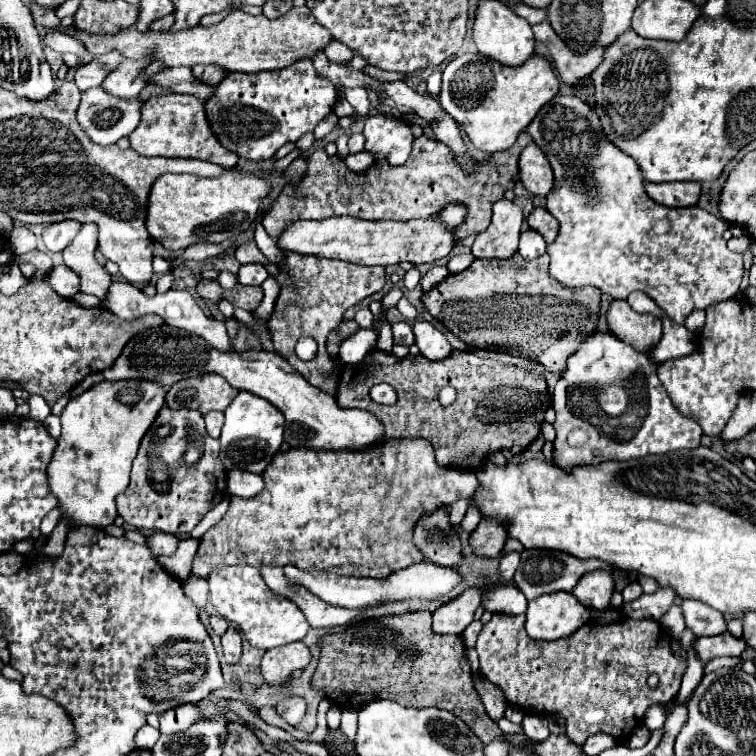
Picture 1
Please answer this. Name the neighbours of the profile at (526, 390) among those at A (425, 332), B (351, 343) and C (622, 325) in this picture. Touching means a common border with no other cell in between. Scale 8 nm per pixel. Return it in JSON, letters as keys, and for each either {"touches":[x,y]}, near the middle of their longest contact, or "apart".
{"A":{"touches":[435,360]},"B":{"touches":[362,360]},"C":"apart"}

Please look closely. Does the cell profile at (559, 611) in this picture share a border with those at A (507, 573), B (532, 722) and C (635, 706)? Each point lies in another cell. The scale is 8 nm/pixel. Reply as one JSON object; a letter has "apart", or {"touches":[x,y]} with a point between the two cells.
{"A":"apart","B":"apart","C":{"touches":[550,640]}}

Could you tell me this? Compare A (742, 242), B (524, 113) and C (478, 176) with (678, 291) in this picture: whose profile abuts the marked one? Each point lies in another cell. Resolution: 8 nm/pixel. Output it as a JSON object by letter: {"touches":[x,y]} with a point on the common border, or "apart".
{"A":{"touches":[731,250]},"B":{"touches":[538,112]},"C":{"touches":[529,135]}}

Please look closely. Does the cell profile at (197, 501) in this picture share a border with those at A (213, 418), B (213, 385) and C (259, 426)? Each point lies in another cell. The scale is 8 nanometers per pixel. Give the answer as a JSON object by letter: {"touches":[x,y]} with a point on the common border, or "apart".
{"A":{"touches":[206,430]},"B":{"touches":[185,408]},"C":{"touches":[219,455]}}

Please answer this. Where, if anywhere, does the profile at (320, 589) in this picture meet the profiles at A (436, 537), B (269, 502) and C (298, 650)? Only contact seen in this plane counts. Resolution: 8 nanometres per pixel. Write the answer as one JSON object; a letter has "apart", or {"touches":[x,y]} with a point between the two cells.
{"A":{"touches":[438,564]},"B":{"touches":[353,575]},"C":"apart"}

